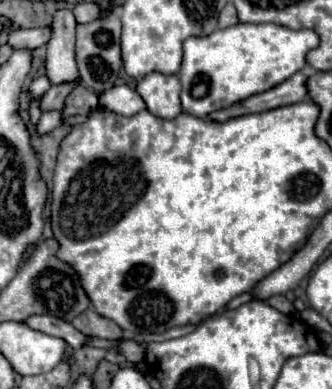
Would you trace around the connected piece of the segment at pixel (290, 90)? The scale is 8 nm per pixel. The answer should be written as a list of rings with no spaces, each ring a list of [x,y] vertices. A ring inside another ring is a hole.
[[[297,72],[295,76],[281,82],[279,86],[275,86],[275,88],[267,90],[267,92],[255,94],[255,96],[251,96],[251,98],[247,98],[243,102],[237,102],[237,104],[233,104],[229,108],[217,110],[217,112],[209,114],[209,118],[217,120],[217,122],[225,122],[225,120],[235,118],[235,116],[253,114],[253,112],[265,112],[265,110],[271,110],[271,108],[303,102],[303,100],[309,98],[309,92],[305,92],[305,80],[307,78],[309,78],[307,74]]]

